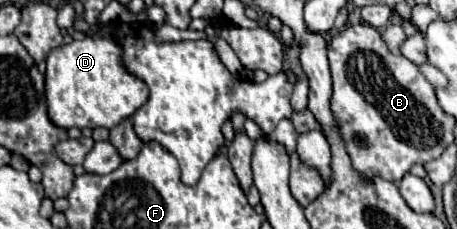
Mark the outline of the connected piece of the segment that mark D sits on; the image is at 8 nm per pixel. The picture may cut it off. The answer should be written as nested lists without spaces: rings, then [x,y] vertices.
[[[86,37],[50,51],[46,59],[46,103],[54,125],[62,129],[112,129],[148,101],[148,87],[124,69],[120,53],[120,45],[108,37]]]

